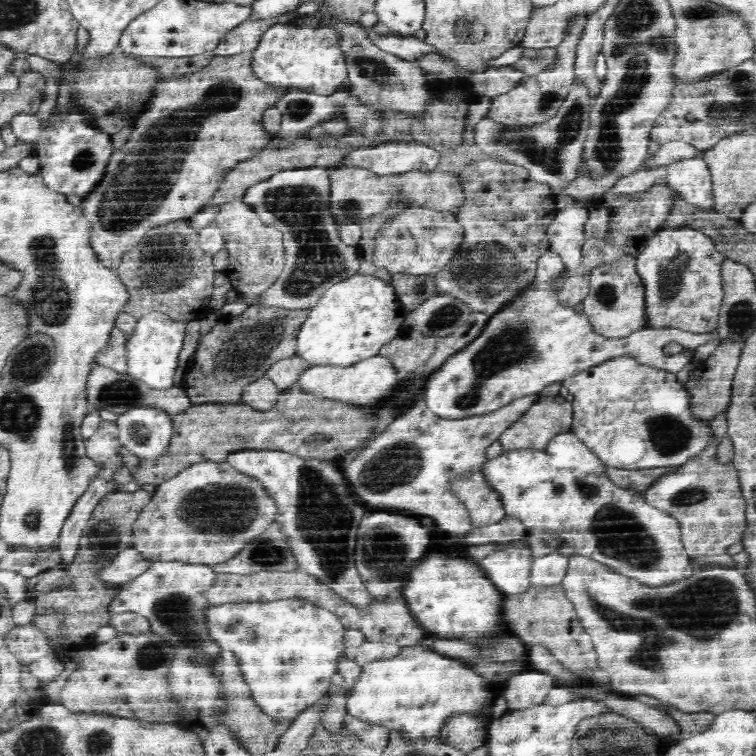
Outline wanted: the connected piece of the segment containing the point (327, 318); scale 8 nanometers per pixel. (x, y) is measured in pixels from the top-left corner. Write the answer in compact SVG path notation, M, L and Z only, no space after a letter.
M354 274L342 282L334 284L314 306L297 336L297 353L304 357L311 365L348 366L379 354L380 348L388 341L405 330L405 314L407 309L400 303L392 286L383 280L368 274Z

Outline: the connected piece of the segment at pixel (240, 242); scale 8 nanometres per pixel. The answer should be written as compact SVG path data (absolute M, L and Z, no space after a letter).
M236 199L222 204L216 217L224 239L228 237L228 249L230 249L230 266L223 273L231 282L231 286L234 286L233 291L238 294L242 302L248 305L260 303L263 300L285 267L281 233L265 226L254 210L255 207L252 205L242 199Z

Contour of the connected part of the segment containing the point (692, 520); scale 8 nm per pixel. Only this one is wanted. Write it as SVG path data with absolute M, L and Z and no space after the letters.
M715 445L710 446L706 453L700 454L699 457L692 458L679 467L678 472L666 474L660 480L656 480L648 490L642 495L645 501L656 509L660 509L672 518L678 521L681 530L681 541L691 562L698 569L706 566L708 558L722 556L728 552L732 544L742 541L744 532L748 528L748 519L746 518L747 502L743 495L739 481L739 472L733 463L720 464L715 461Z

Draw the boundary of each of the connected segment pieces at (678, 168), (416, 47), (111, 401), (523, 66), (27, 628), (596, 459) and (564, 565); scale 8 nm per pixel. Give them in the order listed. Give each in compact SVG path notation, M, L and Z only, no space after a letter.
M702 155L676 162L668 168L669 176L665 180L681 190L682 201L705 213L717 214L712 172Z
M369 30L371 37L375 39L376 45L382 47L390 53L394 53L407 61L416 61L428 54L438 53L438 47L428 43L428 41L419 40L416 37L404 38L398 35L379 36L372 30Z
M98 363L92 364L88 371L88 376L85 382L85 393L87 404L96 406L97 410L106 409L110 412L118 414L120 411L128 410L133 406L153 406L162 407L167 410L172 416L177 412L188 408L191 403L190 397L181 386L172 386L167 389L156 389L146 384L146 382L133 377L126 371L118 372L108 366L102 366Z
M557 46L526 47L522 50L522 56L516 62L512 62L509 68L517 70L524 76L536 76L558 62L560 62L560 53Z
M31 623L17 625L16 631L6 640L6 645L23 665L54 653L51 643Z
M572 430L556 434L548 441L544 451L548 455L547 463L550 468L576 470L596 477L608 474L609 466Z
M562 550L540 556L532 570L532 586L546 586L555 583L560 584L568 572L570 557Z

